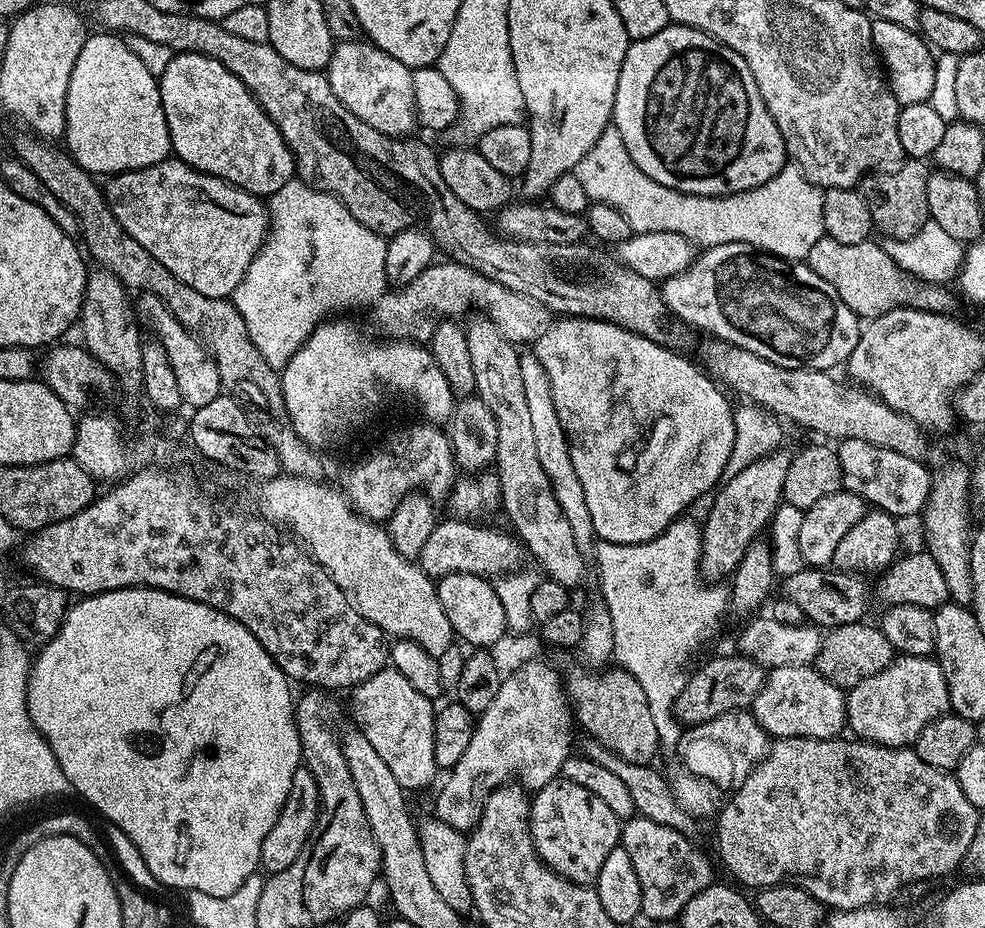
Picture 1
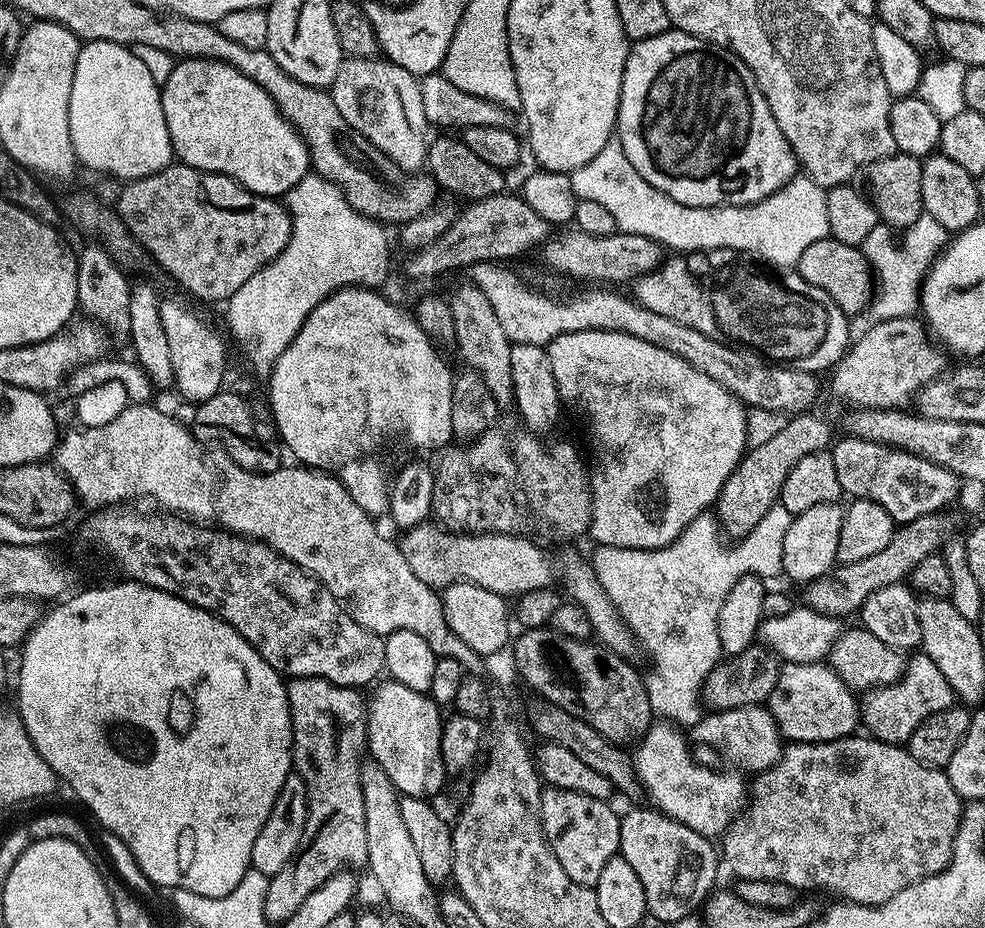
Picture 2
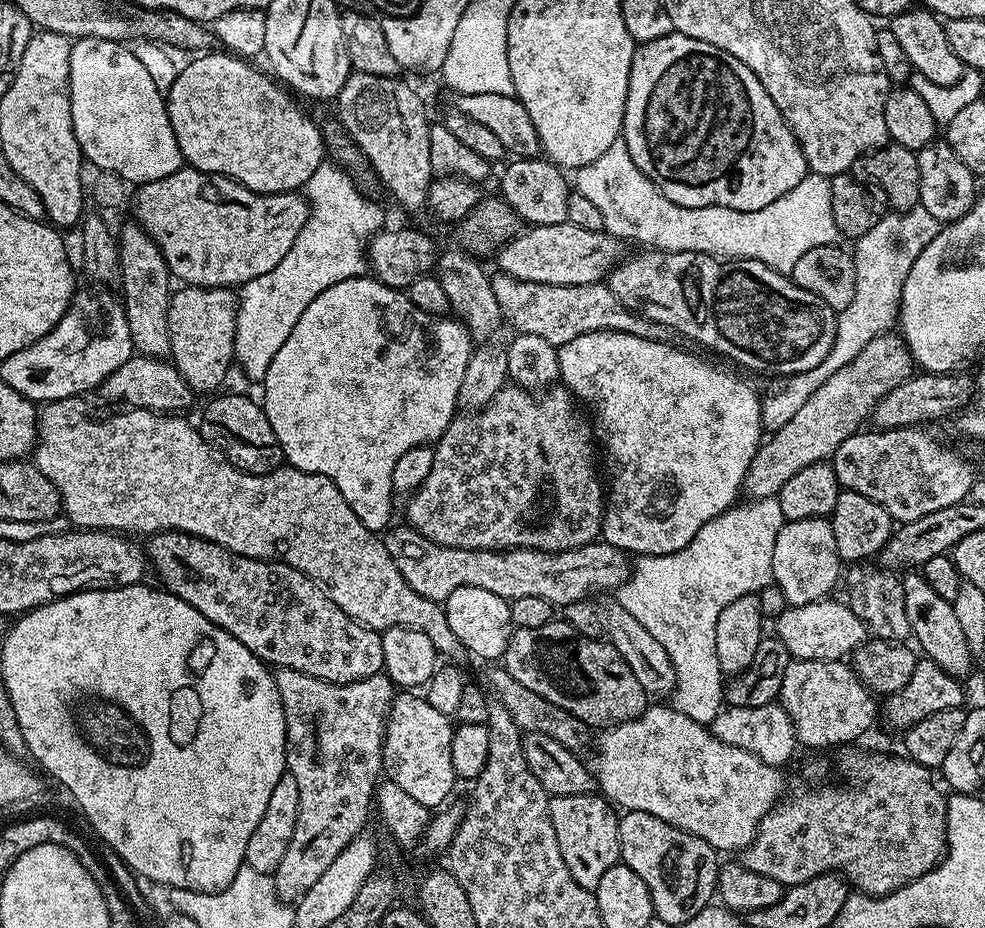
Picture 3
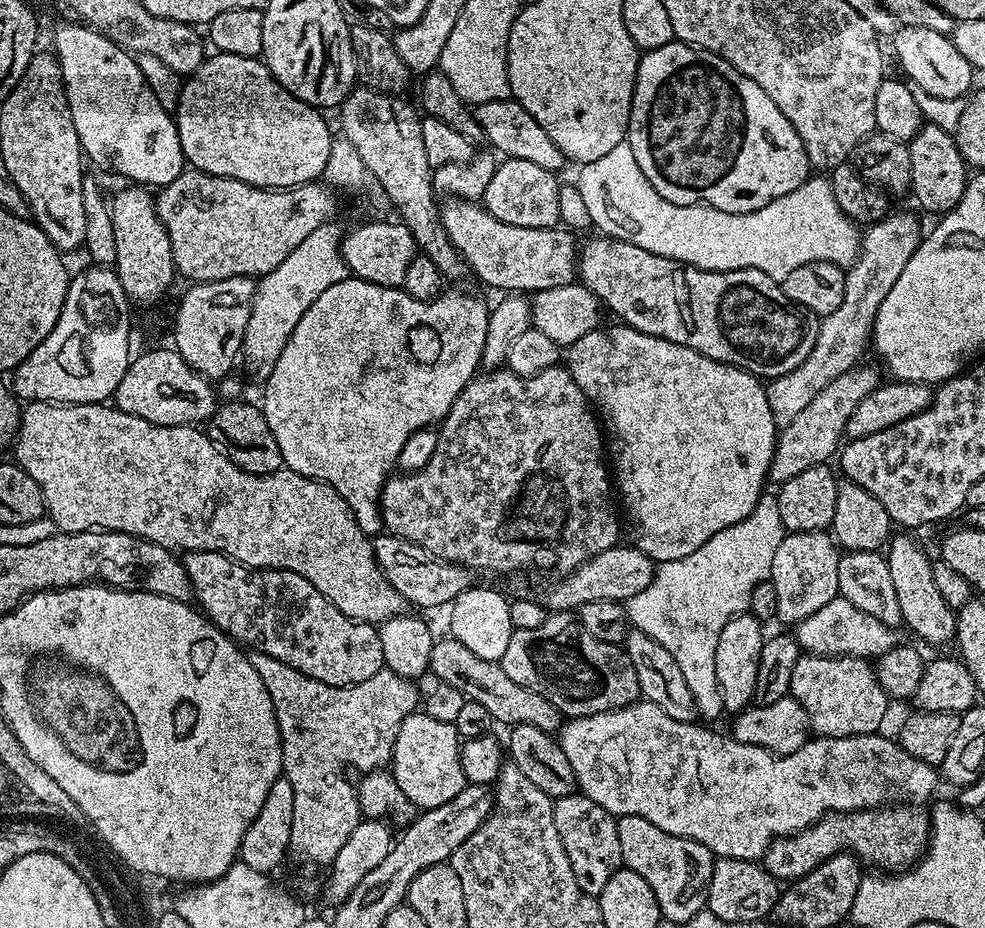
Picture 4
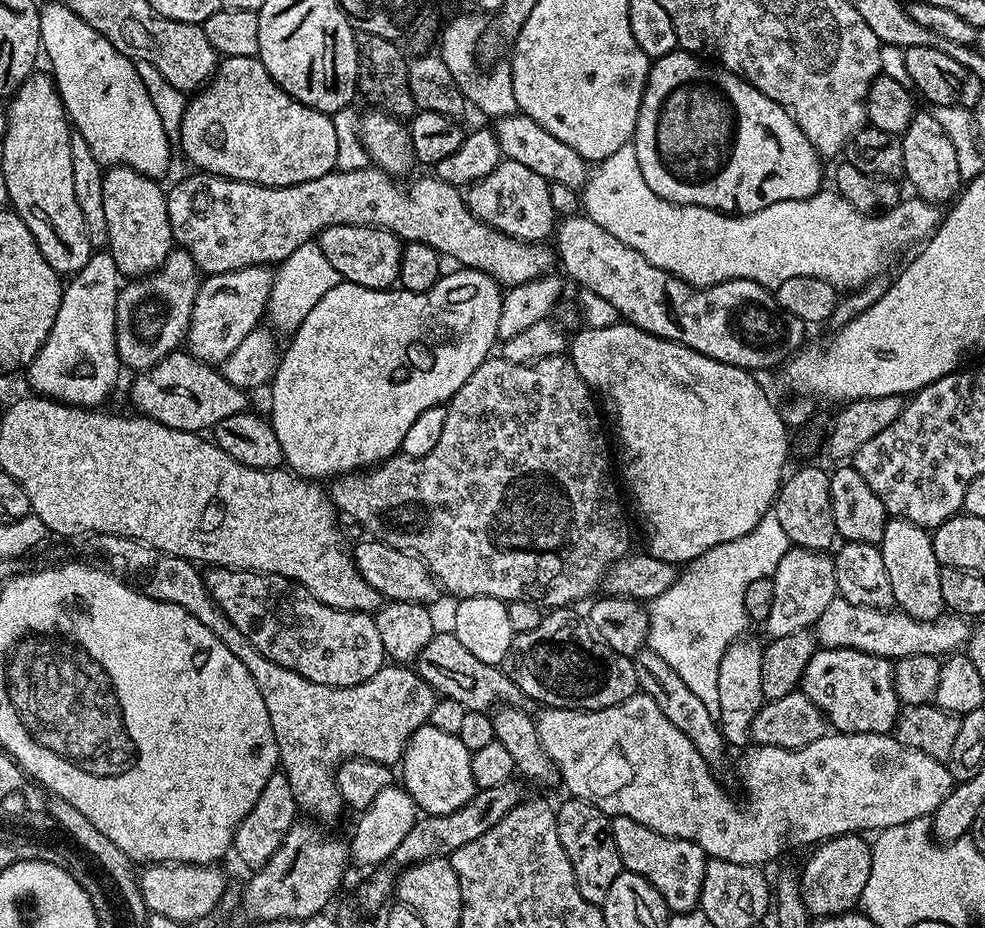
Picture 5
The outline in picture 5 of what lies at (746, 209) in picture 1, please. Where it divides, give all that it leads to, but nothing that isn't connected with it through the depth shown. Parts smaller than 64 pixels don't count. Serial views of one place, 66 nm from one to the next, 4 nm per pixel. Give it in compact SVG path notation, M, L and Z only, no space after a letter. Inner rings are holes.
M629 142L626 146L622 146L622 150L614 150L614 154L610 154L610 158L599 161L587 173L587 180L582 187L582 208L591 220L598 222L598 226L602 226L602 230L608 231L609 234L614 234L614 238L618 238L618 242L626 242L626 246L638 250L638 254L642 254L642 258L654 262L654 266L658 266L672 276L677 276L678 279L686 281L693 288L709 288L727 280L753 280L761 284L763 288L775 290L779 284L786 282L786 278L813 276L814 278L822 278L823 280L830 281L838 290L860 289L881 275L880 271L883 270L884 263L891 256L898 255L903 248L908 248L911 244L917 243L916 245L919 245L921 242L927 241L928 237L936 231L942 219L941 209L937 205L927 204L925 200L919 198L911 199L901 199L896 207L889 208L887 212L880 215L854 210L854 206L850 206L850 202L846 202L846 198L842 198L839 192L835 190L829 190L829 192L827 190L821 190L815 196L802 198L801 200L774 202L774 206L766 206L761 212L751 214L725 214L716 212L712 208L703 208L702 206L694 206L693 204L671 204L669 200L663 200L661 196L654 194L654 190L650 190L650 186L646 186L646 178L642 178L642 166L638 166L636 145L632 142Z

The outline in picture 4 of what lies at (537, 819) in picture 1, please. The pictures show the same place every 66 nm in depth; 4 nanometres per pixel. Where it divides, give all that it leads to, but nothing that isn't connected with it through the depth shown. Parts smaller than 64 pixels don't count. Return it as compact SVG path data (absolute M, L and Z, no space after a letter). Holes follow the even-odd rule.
M583 794L561 796L553 803L552 809L554 826L558 826L558 838L562 838L562 846L566 850L566 858L570 858L570 870L574 870L578 886L582 886L586 894L599 898L606 882L610 882L610 874L614 874L622 864L622 846L618 846L616 829L617 817L602 810L598 802Z

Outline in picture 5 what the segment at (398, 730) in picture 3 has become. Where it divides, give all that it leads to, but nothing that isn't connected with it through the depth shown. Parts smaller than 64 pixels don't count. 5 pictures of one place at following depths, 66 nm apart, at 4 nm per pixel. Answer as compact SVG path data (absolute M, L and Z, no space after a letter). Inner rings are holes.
M427 723L423 724L418 730L414 730L410 742L404 747L403 757L398 765L398 776L399 779L400 776L404 779L402 787L414 798L417 809L421 813L430 816L441 816L466 806L466 802L470 802L470 798L476 795L478 789L474 782L474 773L470 770L471 761L472 753L466 746L462 746L462 742L457 736L446 734L446 730L438 730L438 726Z

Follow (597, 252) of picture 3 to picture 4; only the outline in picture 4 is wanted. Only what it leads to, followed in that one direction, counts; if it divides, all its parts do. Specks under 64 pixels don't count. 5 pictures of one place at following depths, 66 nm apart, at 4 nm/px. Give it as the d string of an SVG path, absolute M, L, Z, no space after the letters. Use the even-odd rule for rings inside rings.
M455 198L445 199L439 211L448 240L468 263L471 275L476 275L492 288L501 288L501 293L535 294L554 286L566 286L577 279L577 237L563 226L510 226L506 222L498 222L498 218L485 212L479 203Z

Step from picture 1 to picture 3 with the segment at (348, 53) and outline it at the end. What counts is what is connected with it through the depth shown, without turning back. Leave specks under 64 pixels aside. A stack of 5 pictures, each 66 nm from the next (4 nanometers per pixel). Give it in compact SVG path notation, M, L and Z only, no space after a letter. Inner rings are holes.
M353 71L346 78L346 86L342 86L338 97L340 113L338 119L344 129L352 136L357 146L366 154L372 164L379 183L388 187L388 192L408 212L423 209L428 202L428 188L432 185L434 173L430 166L430 119L424 109L424 100L404 81L404 78L394 76L379 76L378 74L362 74Z

